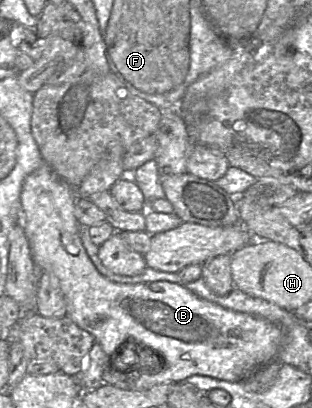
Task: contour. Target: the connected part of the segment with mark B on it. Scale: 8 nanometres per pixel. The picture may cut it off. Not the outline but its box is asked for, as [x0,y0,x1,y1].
[21,163,282,390]

